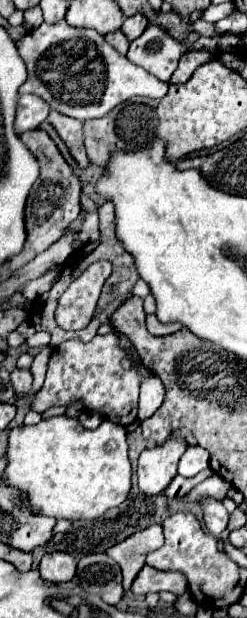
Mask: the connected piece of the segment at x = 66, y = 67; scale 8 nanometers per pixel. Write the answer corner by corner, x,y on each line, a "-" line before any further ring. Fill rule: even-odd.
66,20
40,24
36,30
22,36
16,46
28,68
28,80
20,86
20,94
36,94
44,98
52,110
82,122
106,116
114,106
132,96
162,98
168,92
166,82
160,82
156,76
132,64
126,56
116,54
102,34
92,28
68,26
-
62,56
68,62
62,62

